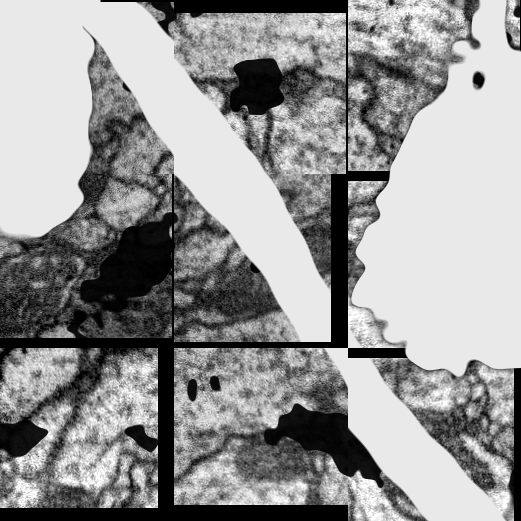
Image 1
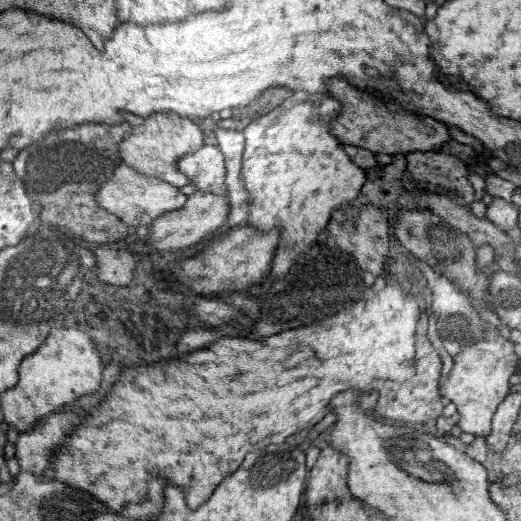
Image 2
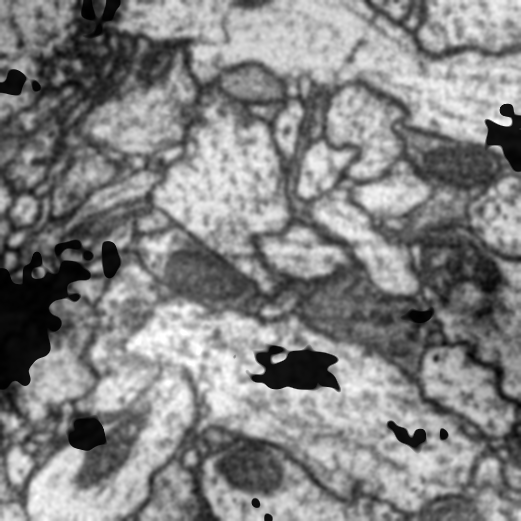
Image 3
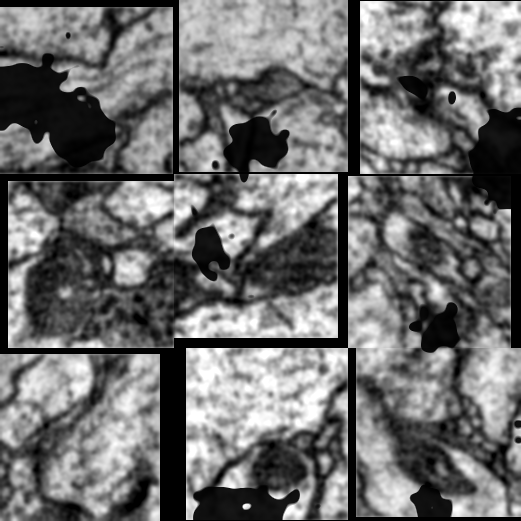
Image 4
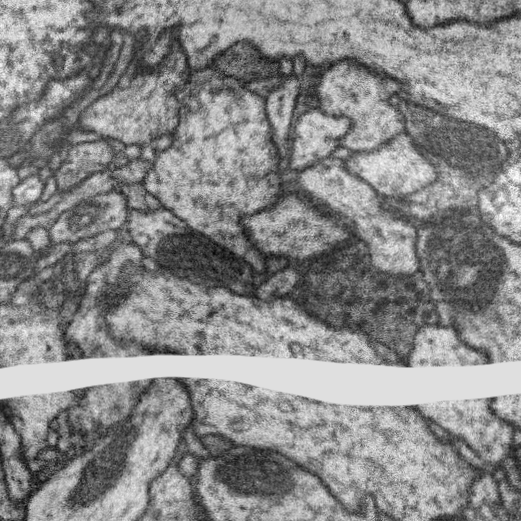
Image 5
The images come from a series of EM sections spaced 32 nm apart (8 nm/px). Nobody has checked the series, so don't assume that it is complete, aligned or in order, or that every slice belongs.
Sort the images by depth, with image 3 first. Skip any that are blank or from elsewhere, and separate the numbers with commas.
3, 5, 4, 2, 1

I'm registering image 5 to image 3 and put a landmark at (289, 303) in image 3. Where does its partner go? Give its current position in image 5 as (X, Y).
(284, 286)

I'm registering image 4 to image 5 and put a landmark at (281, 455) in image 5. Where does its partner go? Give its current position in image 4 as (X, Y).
(254, 448)

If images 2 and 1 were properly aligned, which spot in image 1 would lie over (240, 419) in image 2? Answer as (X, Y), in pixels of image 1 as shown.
(221, 399)

